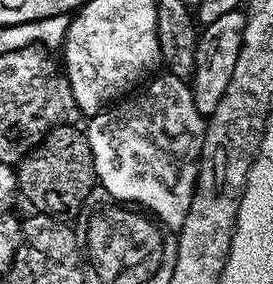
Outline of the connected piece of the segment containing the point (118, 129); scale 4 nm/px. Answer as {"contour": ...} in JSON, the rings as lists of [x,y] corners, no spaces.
{"contour":[[[154,75],[136,94],[97,113],[88,121],[87,135],[97,171],[95,180],[100,187],[101,184],[105,187],[105,196],[152,214],[166,229],[179,230],[197,193],[197,173],[201,163],[201,148],[205,145],[207,120],[193,105],[190,85],[182,77],[162,75]]]}

